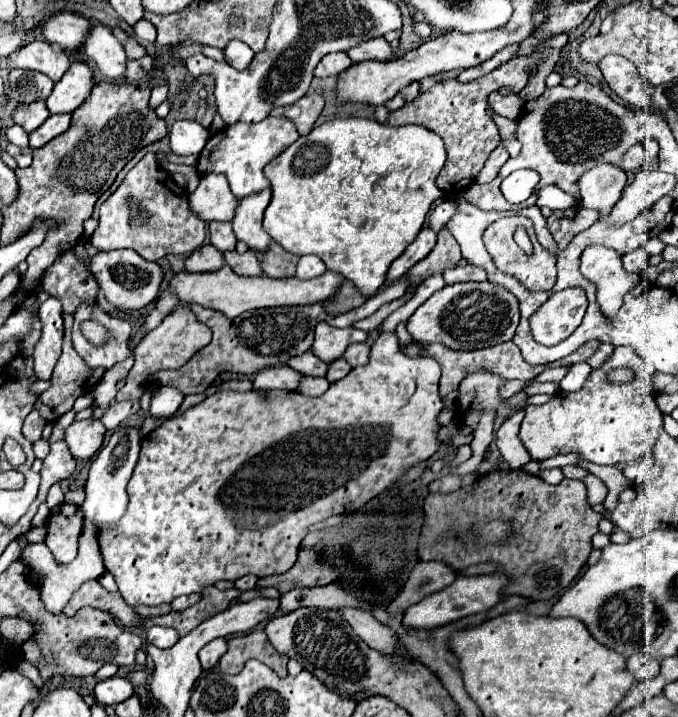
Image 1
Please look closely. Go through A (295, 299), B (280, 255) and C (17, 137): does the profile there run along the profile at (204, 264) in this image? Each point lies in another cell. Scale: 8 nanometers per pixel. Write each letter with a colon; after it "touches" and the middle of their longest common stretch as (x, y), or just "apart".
A: touches (204, 271)
B: apart
C: apart

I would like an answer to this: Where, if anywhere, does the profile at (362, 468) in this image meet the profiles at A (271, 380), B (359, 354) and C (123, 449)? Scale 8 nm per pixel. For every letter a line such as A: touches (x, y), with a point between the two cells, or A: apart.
A: touches (274, 388)
B: touches (367, 361)
C: touches (126, 487)

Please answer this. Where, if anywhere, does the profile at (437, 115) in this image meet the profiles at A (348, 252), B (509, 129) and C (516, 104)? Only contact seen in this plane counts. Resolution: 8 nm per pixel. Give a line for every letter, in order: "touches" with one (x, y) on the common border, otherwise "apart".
A: touches (440, 139)
B: touches (496, 126)
C: touches (487, 101)

